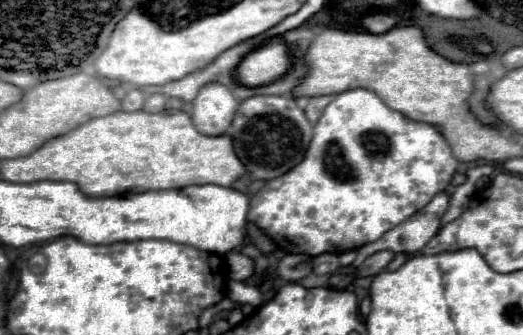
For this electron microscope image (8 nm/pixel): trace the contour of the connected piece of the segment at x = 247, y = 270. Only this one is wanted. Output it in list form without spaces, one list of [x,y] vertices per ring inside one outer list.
[[[229,252],[225,256],[225,260],[227,260],[227,266],[229,266],[229,278],[233,278],[233,280],[243,282],[249,276],[253,276],[253,272],[255,272],[253,260],[249,256],[241,254],[241,252]]]

